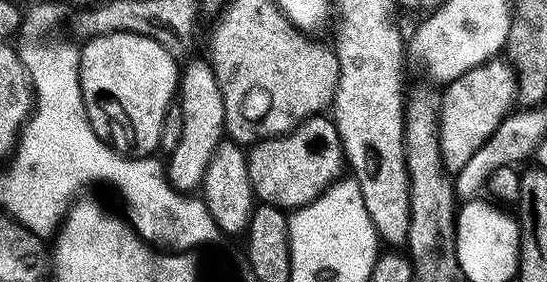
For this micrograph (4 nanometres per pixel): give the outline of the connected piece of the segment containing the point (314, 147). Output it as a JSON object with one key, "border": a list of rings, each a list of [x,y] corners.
{"border":[[[315,116],[305,118],[296,129],[289,130],[286,134],[254,143],[249,147],[246,163],[248,164],[248,180],[252,180],[255,199],[259,203],[279,206],[282,210],[293,212],[308,205],[312,200],[316,200],[333,182],[343,177],[346,157],[340,140],[340,132],[336,128],[333,117]]]}

